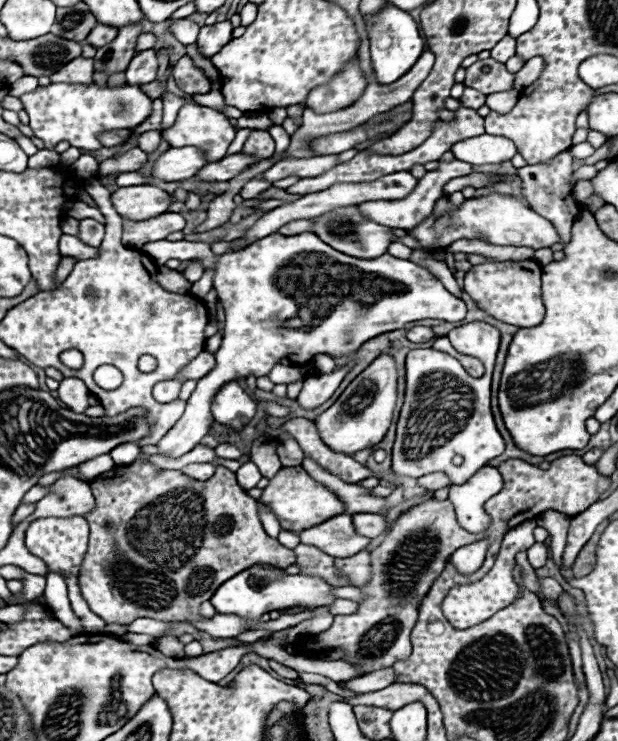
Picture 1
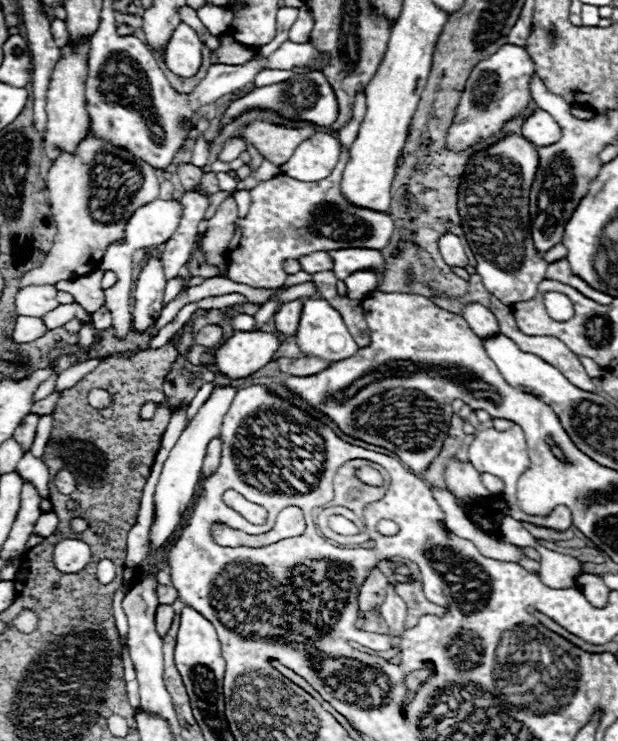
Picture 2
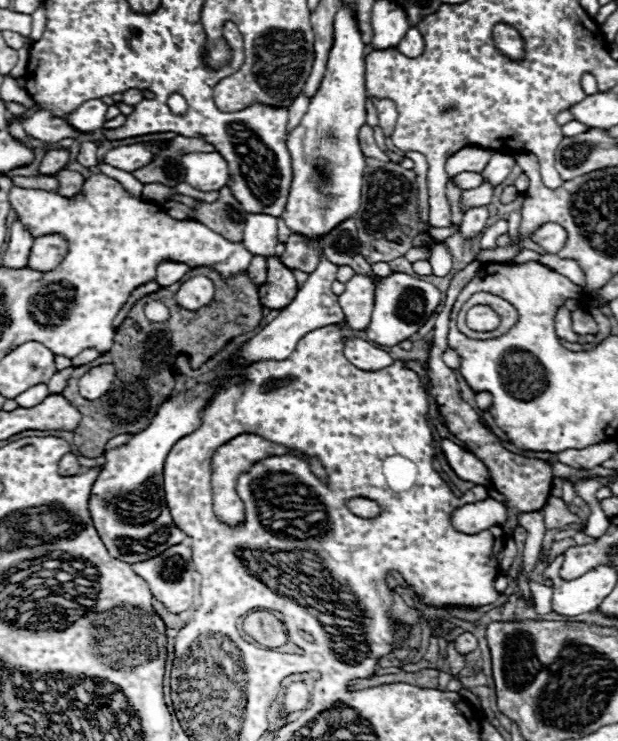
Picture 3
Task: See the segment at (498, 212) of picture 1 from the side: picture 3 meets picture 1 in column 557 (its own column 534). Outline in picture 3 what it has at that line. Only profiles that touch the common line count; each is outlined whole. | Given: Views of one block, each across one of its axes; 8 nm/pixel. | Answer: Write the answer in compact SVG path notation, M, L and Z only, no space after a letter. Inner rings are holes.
M548 222L542 224L534 234L532 240L544 248L544 252L548 254L556 254L564 244L566 244L566 230L556 224L556 222Z

